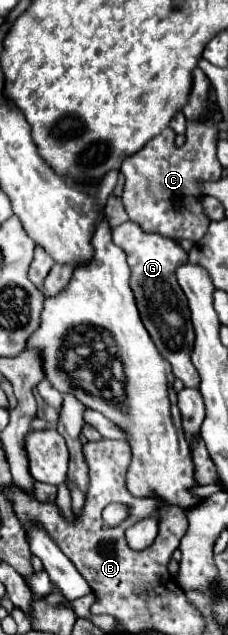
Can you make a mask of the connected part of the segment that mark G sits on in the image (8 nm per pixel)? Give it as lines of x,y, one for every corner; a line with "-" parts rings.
127,221
113,229
113,241
127,255
127,263
131,269
131,289
135,293
141,321
147,327
153,343
157,345
159,353
171,363
173,375
181,379
185,387
199,387
199,373
191,363
195,331
191,325
187,299
183,297
183,291
175,277
175,269
187,263
187,253
177,241
161,235
147,235
133,221

